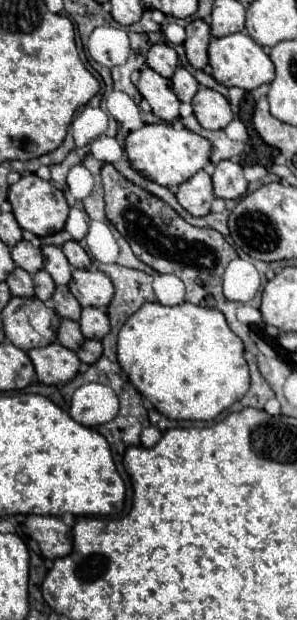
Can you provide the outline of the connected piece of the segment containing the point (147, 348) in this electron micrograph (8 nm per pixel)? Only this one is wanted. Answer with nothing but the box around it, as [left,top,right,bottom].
[118,303,250,421]

